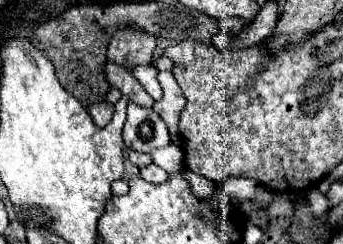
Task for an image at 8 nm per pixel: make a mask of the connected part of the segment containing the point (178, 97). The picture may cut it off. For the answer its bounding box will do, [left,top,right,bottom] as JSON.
[154,72,186,150]

